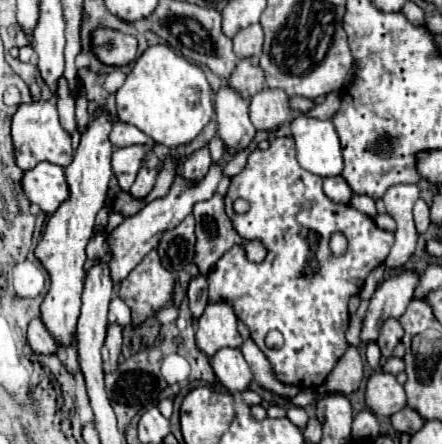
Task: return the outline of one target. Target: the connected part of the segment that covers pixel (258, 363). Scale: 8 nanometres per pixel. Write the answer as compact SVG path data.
M251 338L243 342L241 352L243 352L245 360L249 362L249 366L251 366L251 370L253 370L253 380L255 380L261 388L265 388L265 390L269 390L271 394L281 396L281 398L293 398L293 396L299 392L299 388L289 386L289 384L281 384L281 382L275 378L269 360L267 360L265 354L255 346L255 342L253 342Z

